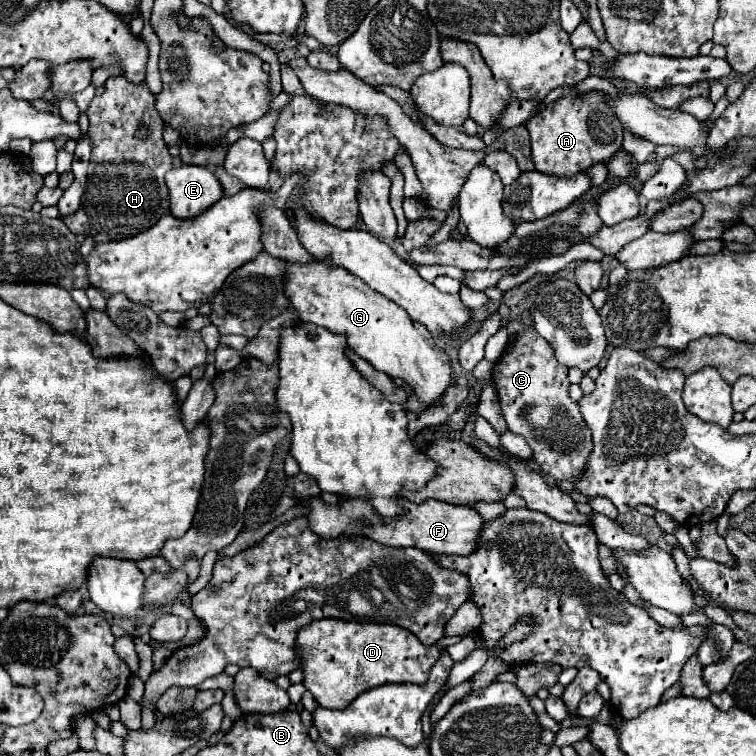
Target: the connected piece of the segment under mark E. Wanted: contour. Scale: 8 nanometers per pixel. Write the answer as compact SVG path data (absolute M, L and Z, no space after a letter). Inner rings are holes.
M184 164L166 174L170 190L170 212L178 218L192 218L218 202L224 192L214 172L206 166Z

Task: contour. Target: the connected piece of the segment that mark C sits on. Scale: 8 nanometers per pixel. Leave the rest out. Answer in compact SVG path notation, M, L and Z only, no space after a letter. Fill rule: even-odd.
M528 312L520 318L530 324L530 330L518 334L502 360L496 362L494 384L498 388L508 430L524 436L534 450L534 460L540 468L560 482L584 468L592 450L592 436L580 416L578 404L568 396L568 368L556 360L550 344L532 328Z

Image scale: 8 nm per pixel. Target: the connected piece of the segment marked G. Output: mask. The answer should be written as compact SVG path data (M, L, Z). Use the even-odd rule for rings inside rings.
M320 260L312 264L288 264L286 296L298 310L302 322L312 322L334 334L344 334L350 350L368 360L378 372L404 380L422 404L440 404L446 390L452 386L450 358L436 346L432 334L422 324L410 320L398 304L374 292L368 284L350 276L350 272L330 268Z

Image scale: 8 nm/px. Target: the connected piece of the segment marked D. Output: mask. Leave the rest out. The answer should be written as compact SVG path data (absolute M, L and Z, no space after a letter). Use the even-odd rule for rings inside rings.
M334 618L316 620L298 632L304 686L322 708L348 708L362 692L384 684L418 684L428 680L430 668L442 650L438 644L424 646L412 632L394 624L360 624Z

